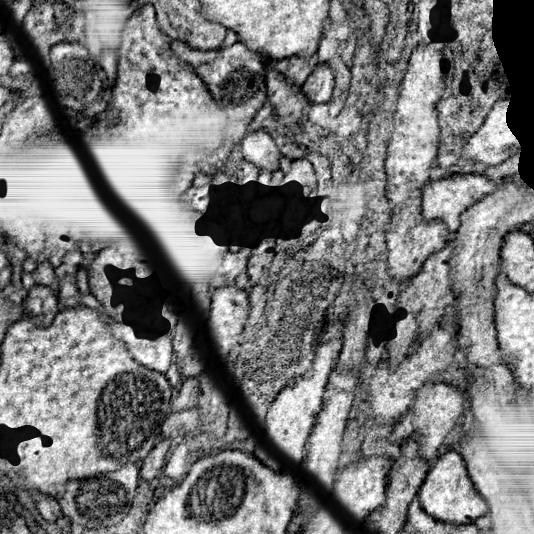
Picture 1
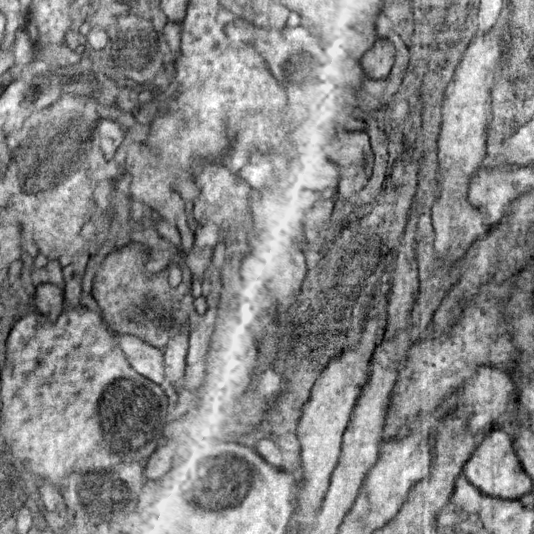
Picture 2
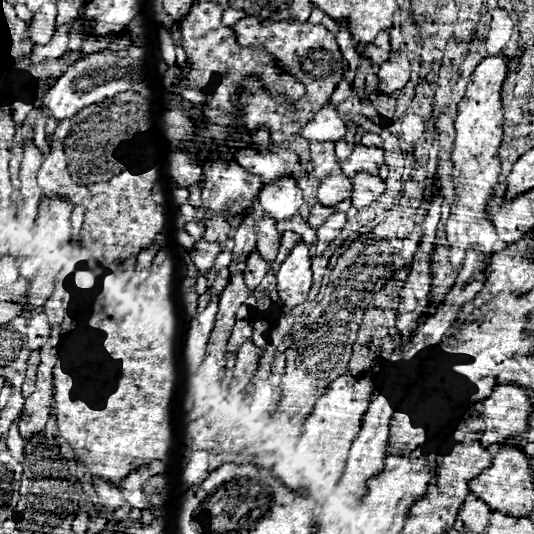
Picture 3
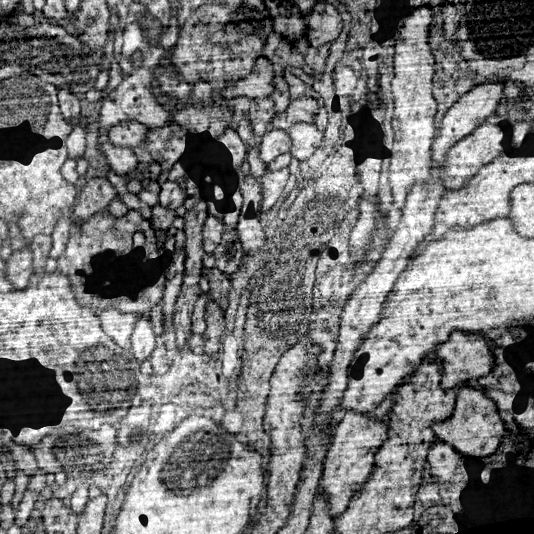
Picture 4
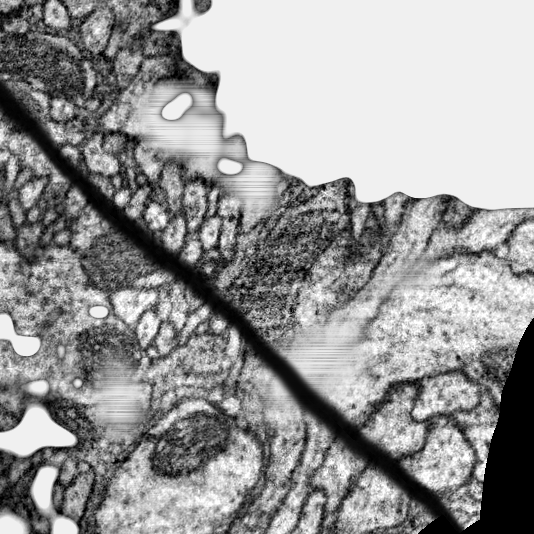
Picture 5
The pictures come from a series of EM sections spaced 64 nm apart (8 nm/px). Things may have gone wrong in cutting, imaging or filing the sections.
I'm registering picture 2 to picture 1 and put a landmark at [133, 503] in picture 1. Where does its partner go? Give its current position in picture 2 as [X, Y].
[139, 501]

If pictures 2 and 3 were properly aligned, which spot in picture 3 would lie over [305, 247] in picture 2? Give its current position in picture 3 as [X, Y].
[314, 261]

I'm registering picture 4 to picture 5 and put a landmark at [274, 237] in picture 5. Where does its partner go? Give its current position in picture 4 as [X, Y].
[291, 213]

